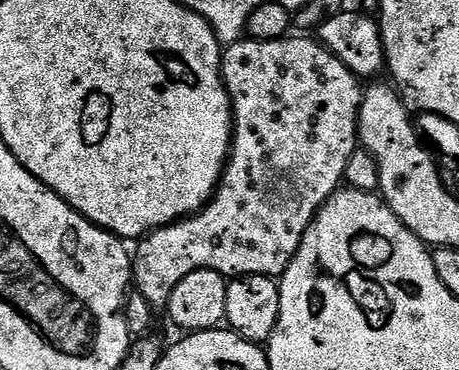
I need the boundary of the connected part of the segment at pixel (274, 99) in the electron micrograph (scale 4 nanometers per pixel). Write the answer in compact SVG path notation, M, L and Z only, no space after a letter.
M243 38L238 41L237 44L229 45L222 53L222 80L226 83L226 89L230 95L230 106L234 109L234 134L232 137L232 143L230 146L230 154L226 162L226 170L222 174L222 181L218 184L214 190L214 197L210 199L210 203L206 207L201 208L199 212L194 213L192 216L187 216L181 220L177 220L175 224L166 224L162 228L153 229L149 234L141 237L137 241L136 247L132 252L132 284L136 289L137 295L140 295L148 301L151 308L155 310L165 309L166 304L170 300L172 290L176 290L176 286L180 286L180 278L188 278L188 274L192 274L196 270L216 270L220 275L227 278L233 278L236 276L273 276L275 278L282 277L288 270L288 266L292 262L292 258L296 254L296 250L300 246L300 242L304 238L304 234L308 230L308 226L318 216L318 211L324 207L328 202L328 198L334 195L338 191L340 185L343 183L346 167L348 166L348 158L352 158L355 148L359 147L360 141L358 139L358 111L362 105L362 93L364 91L359 77L352 74L352 70L348 70L348 66L344 66L344 62L340 62L340 58L333 56L329 50L326 49L317 39L311 38L311 40L290 40L291 38L283 38L281 40L251 40L249 38Z

